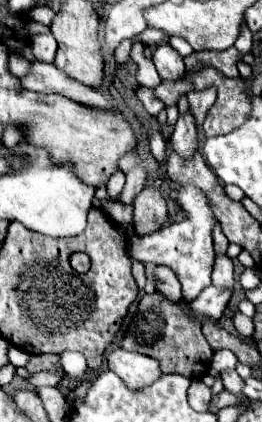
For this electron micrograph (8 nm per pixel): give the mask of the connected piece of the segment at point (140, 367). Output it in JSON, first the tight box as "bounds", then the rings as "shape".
{"bounds":[106,347,162,389],"shape":[[[116,347],[114,351],[108,353],[106,359],[108,367],[126,383],[128,389],[142,389],[144,385],[152,385],[162,375],[158,361],[148,355]]]}

